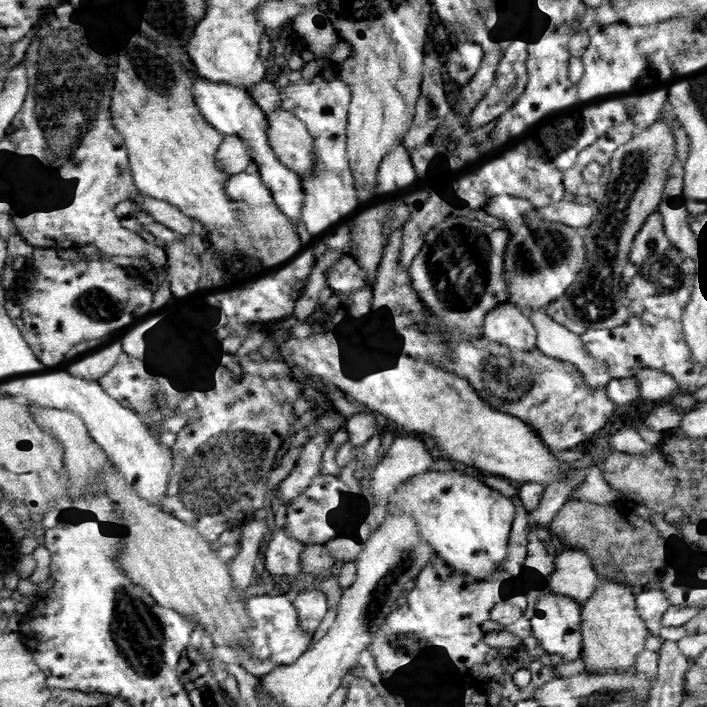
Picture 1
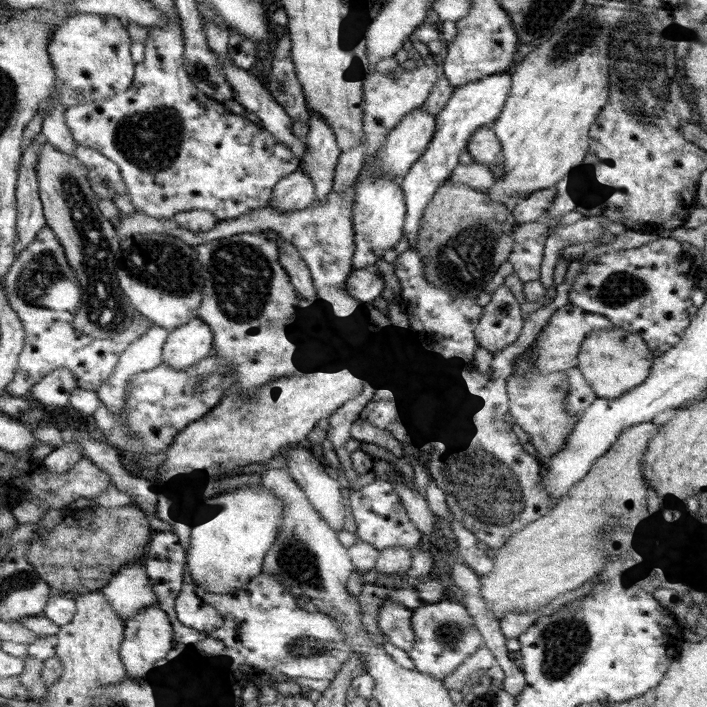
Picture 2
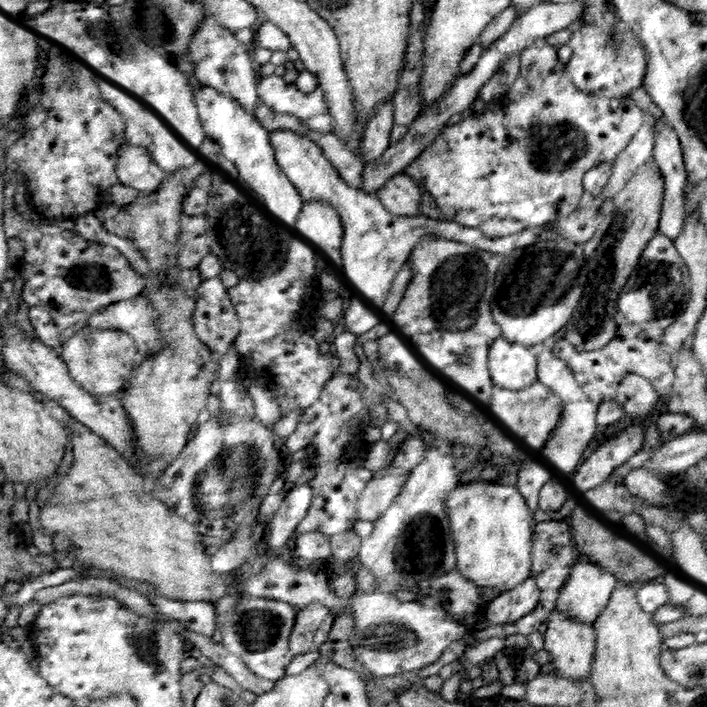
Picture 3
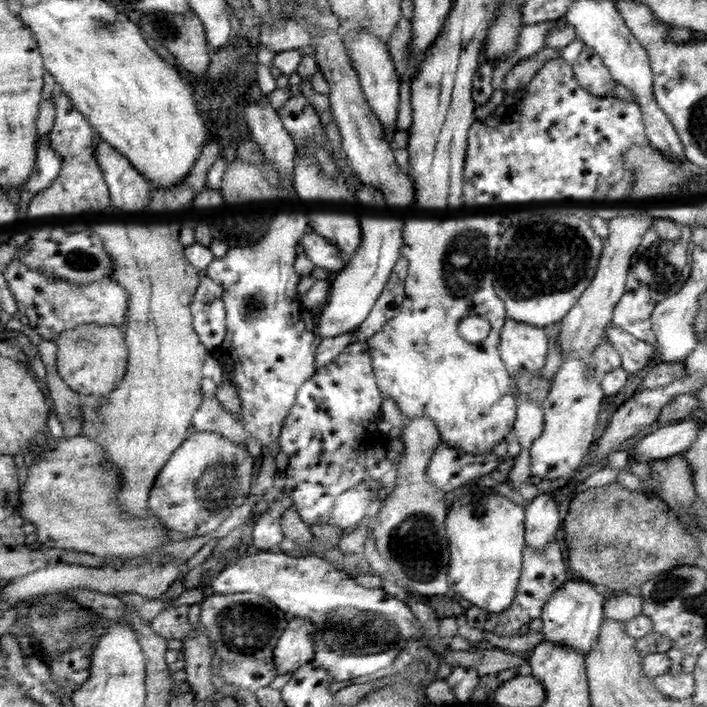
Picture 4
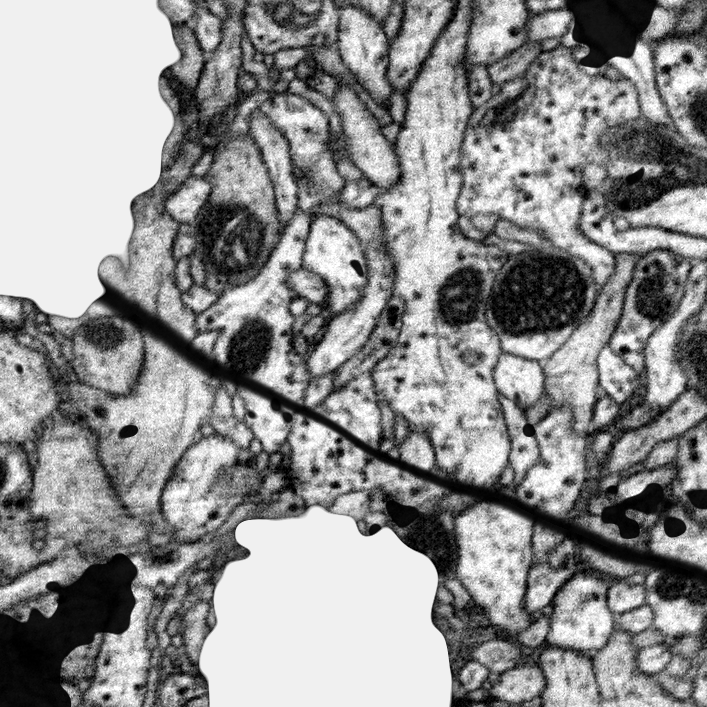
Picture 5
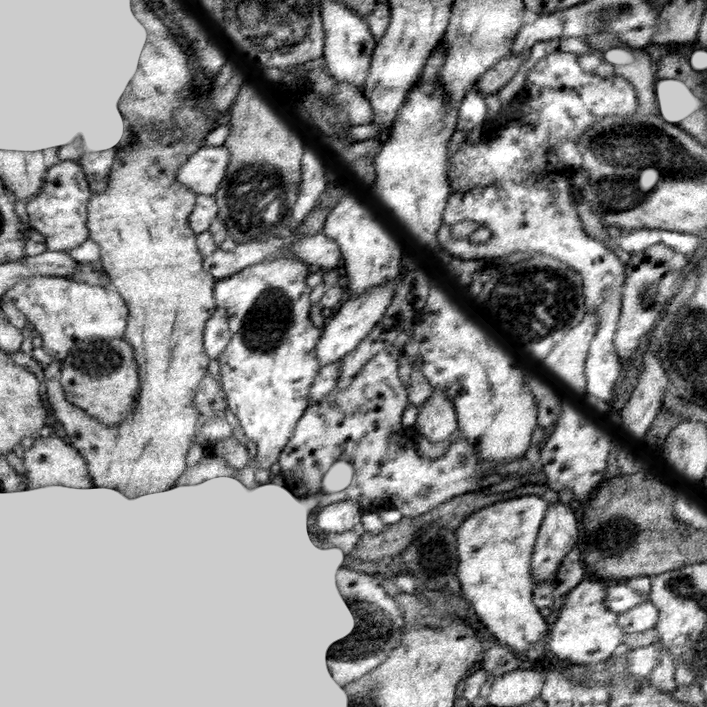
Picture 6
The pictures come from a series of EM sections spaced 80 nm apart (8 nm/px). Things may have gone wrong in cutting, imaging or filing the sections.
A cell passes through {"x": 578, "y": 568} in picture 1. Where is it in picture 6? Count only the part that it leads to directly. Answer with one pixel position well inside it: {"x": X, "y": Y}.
{"x": 584, "y": 633}

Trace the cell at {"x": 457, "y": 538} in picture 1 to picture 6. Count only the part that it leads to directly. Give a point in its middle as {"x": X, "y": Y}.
{"x": 496, "y": 545}

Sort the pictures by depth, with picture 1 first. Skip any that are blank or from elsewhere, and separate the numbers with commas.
1, 2, 3, 4, 5, 6

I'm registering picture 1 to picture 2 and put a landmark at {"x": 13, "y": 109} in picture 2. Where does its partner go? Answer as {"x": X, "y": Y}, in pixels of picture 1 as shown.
{"x": 687, "y": 96}

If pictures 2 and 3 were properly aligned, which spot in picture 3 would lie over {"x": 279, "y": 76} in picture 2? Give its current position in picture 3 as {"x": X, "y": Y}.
{"x": 422, "y": 82}

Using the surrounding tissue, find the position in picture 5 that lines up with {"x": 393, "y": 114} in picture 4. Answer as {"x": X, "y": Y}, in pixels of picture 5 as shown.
{"x": 387, "y": 107}

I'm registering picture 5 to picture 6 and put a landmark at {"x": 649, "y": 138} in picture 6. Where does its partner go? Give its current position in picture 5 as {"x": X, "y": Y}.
{"x": 654, "y": 136}

